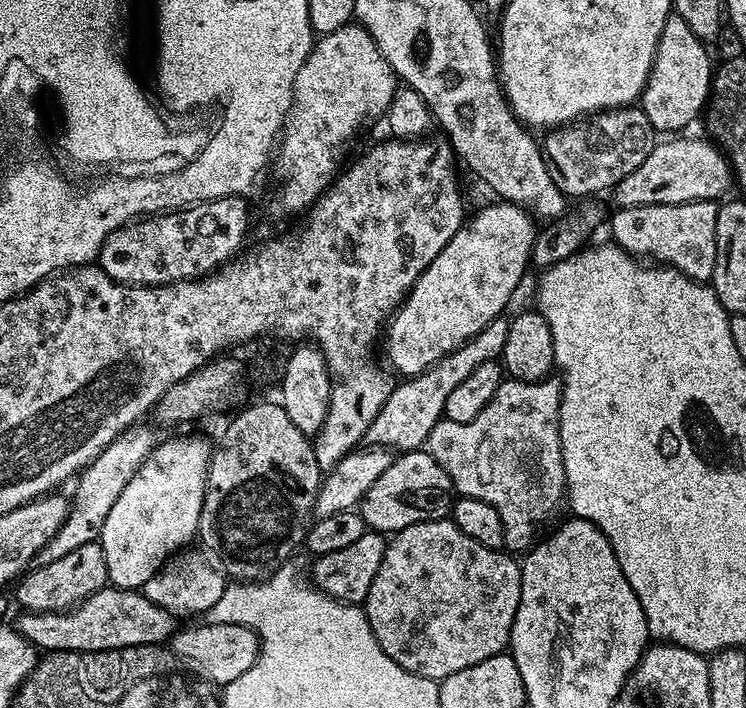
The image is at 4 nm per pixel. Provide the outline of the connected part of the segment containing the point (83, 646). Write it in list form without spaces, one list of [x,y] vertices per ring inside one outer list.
[[[111,586],[99,588],[94,594],[87,596],[82,603],[77,604],[76,607],[63,612],[30,612],[24,610],[19,614],[21,616],[14,621],[16,631],[21,632],[32,643],[33,648],[43,650],[45,653],[83,652],[85,654],[95,654],[98,652],[112,652],[115,648],[133,648],[139,644],[160,646],[178,628],[177,617],[162,606],[150,602],[150,598],[146,598],[143,591]]]

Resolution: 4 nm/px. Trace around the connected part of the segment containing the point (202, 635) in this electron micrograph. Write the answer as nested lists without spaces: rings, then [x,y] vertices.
[[[201,622],[197,628],[183,628],[171,637],[171,652],[176,655],[177,661],[185,665],[188,663],[198,675],[213,680],[217,686],[234,682],[234,678],[242,678],[246,670],[254,666],[256,657],[260,655],[260,637],[253,628],[248,628],[244,624]]]

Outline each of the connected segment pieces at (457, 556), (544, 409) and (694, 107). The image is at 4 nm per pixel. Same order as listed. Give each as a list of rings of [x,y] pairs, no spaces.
[[[451,518],[442,520],[427,520],[418,522],[414,526],[406,526],[401,532],[395,533],[388,540],[388,549],[382,558],[382,566],[378,566],[378,574],[374,574],[374,582],[370,586],[370,594],[363,602],[363,610],[370,622],[370,630],[374,630],[374,638],[378,638],[378,646],[398,662],[408,672],[415,676],[425,676],[434,681],[450,678],[450,674],[458,674],[458,670],[466,670],[466,666],[478,666],[478,662],[486,662],[486,658],[501,655],[509,647],[514,626],[514,614],[518,614],[518,602],[522,594],[520,581],[520,564],[515,555],[499,548],[482,546],[470,534],[462,534]]]
[[[549,378],[528,382],[501,379],[498,390],[476,418],[470,422],[442,419],[430,430],[426,451],[450,474],[452,487],[460,496],[482,498],[498,510],[504,527],[504,548],[512,554],[523,554],[537,543],[536,531],[559,510],[566,500],[566,474],[560,441],[559,379]]]
[[[678,15],[668,17],[666,26],[658,38],[656,53],[648,81],[638,104],[643,108],[646,118],[650,118],[652,127],[660,134],[676,134],[692,119],[699,117],[708,102],[708,91],[712,89],[714,60],[708,57],[705,41],[699,40]]]

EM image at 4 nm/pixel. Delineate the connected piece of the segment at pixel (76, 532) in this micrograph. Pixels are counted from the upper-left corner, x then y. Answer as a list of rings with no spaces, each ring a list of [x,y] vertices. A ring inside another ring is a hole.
[[[132,426],[110,441],[102,450],[102,454],[98,454],[98,458],[94,458],[94,462],[90,462],[88,467],[79,473],[75,481],[76,493],[71,493],[70,496],[68,516],[62,522],[55,538],[46,542],[44,549],[36,555],[37,565],[49,564],[70,554],[70,550],[78,550],[78,546],[99,541],[100,531],[106,522],[106,514],[110,514],[114,502],[118,502],[118,494],[126,490],[126,482],[134,478],[138,466],[142,466],[142,462],[158,443],[158,436],[155,436],[150,429],[140,427]]]

